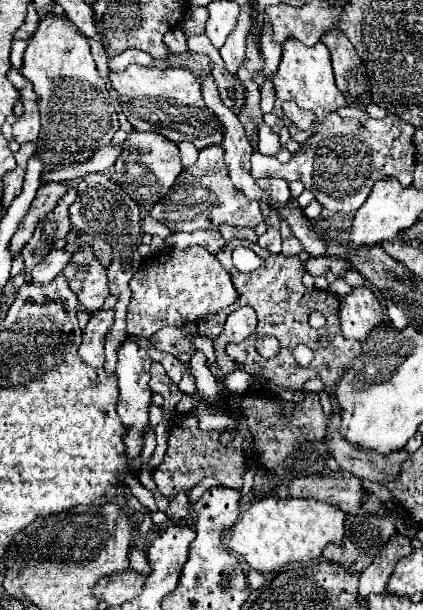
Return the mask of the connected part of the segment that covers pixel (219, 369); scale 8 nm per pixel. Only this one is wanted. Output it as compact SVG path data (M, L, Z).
M216 337L216 341L214 341L214 351L216 351L216 361L214 361L212 367L210 367L212 375L222 377L222 375L226 375L226 373L230 373L230 371L236 369L234 363L232 363L232 359L230 359L228 355L224 355L224 337Z

